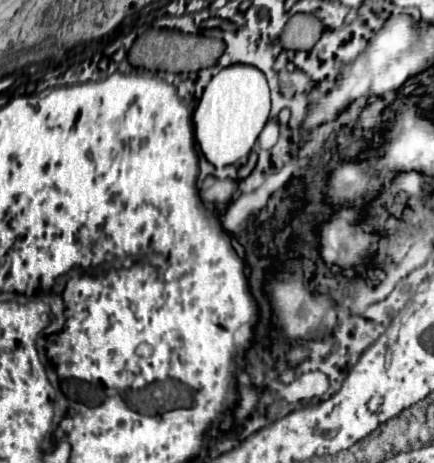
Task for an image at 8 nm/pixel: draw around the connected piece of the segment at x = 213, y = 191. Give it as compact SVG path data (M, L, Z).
M216 180L210 186L204 186L200 194L204 196L204 202L222 202L228 204L238 190L238 180Z

